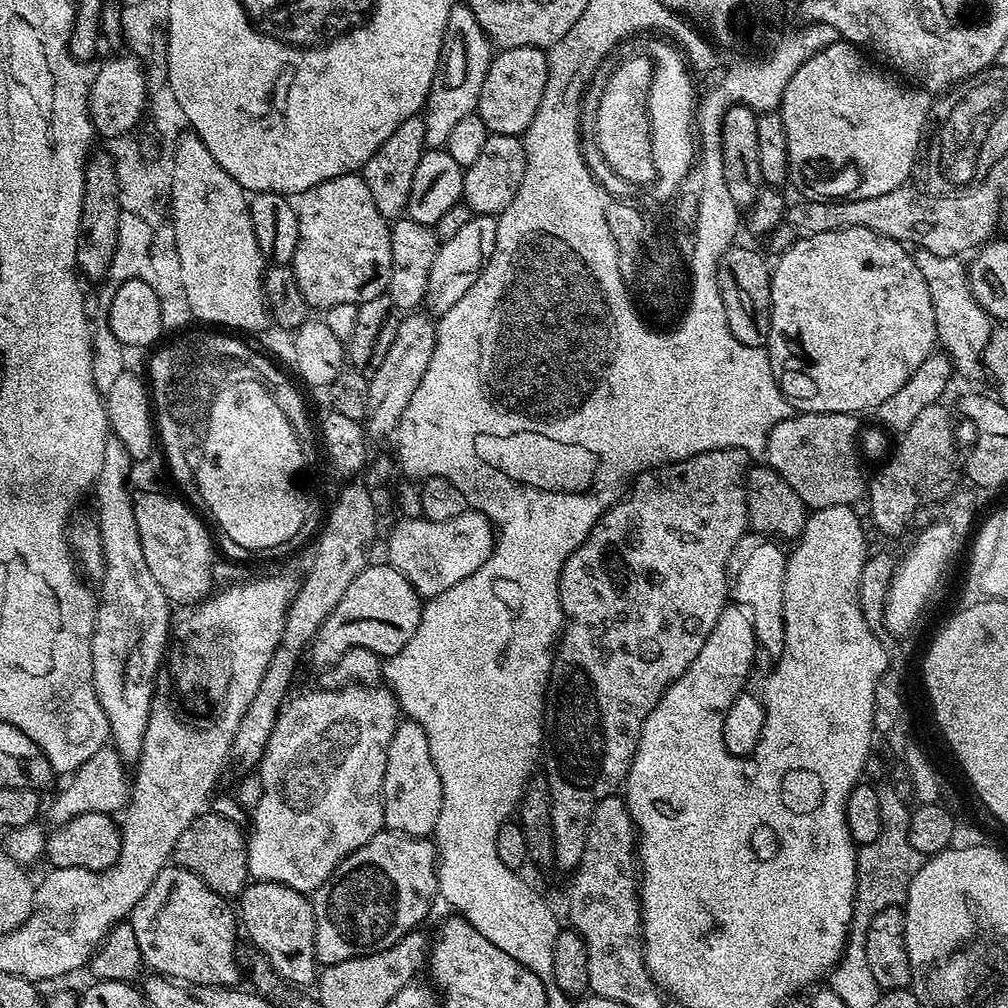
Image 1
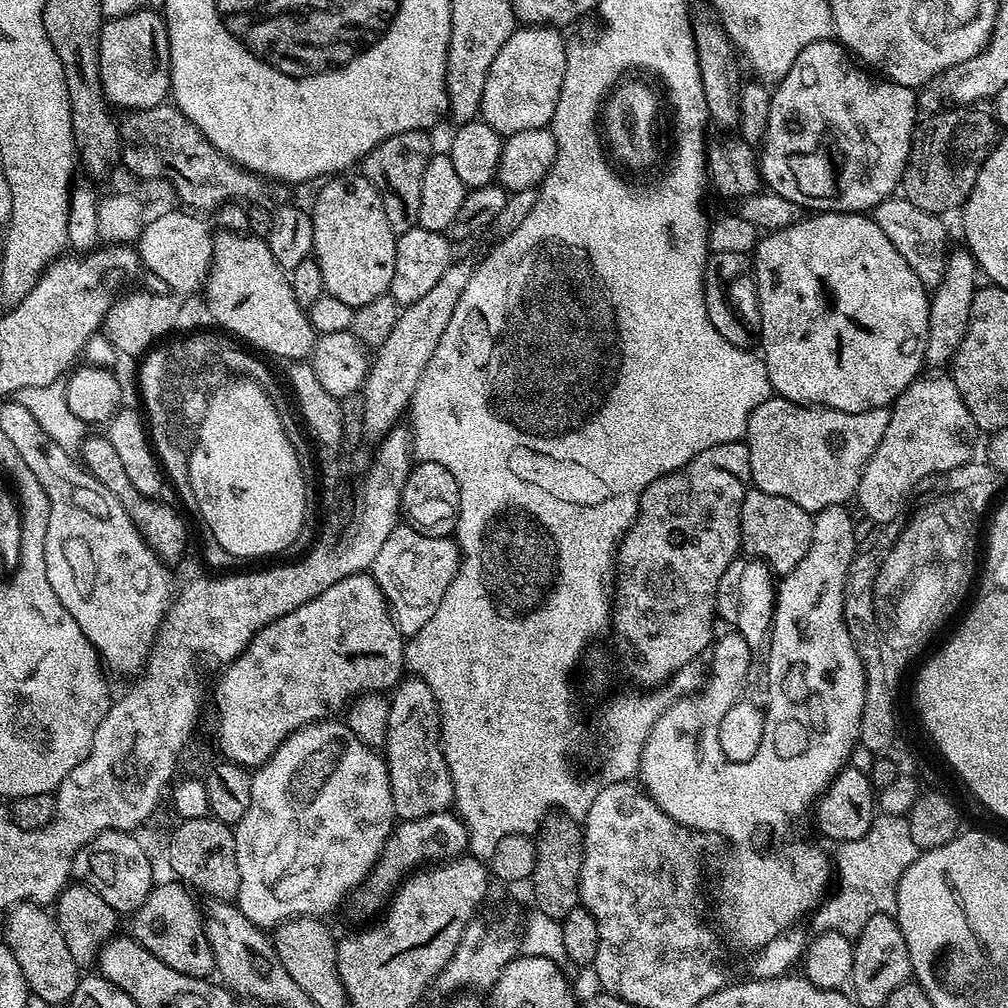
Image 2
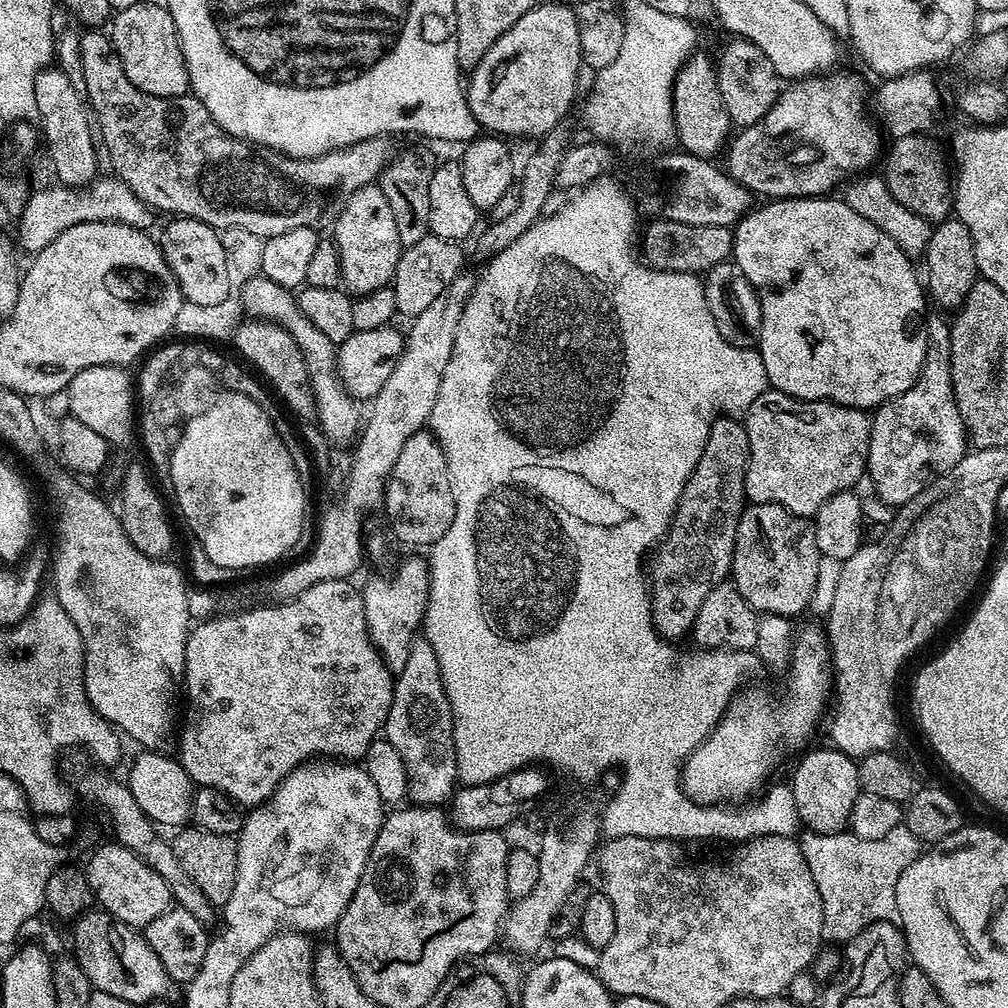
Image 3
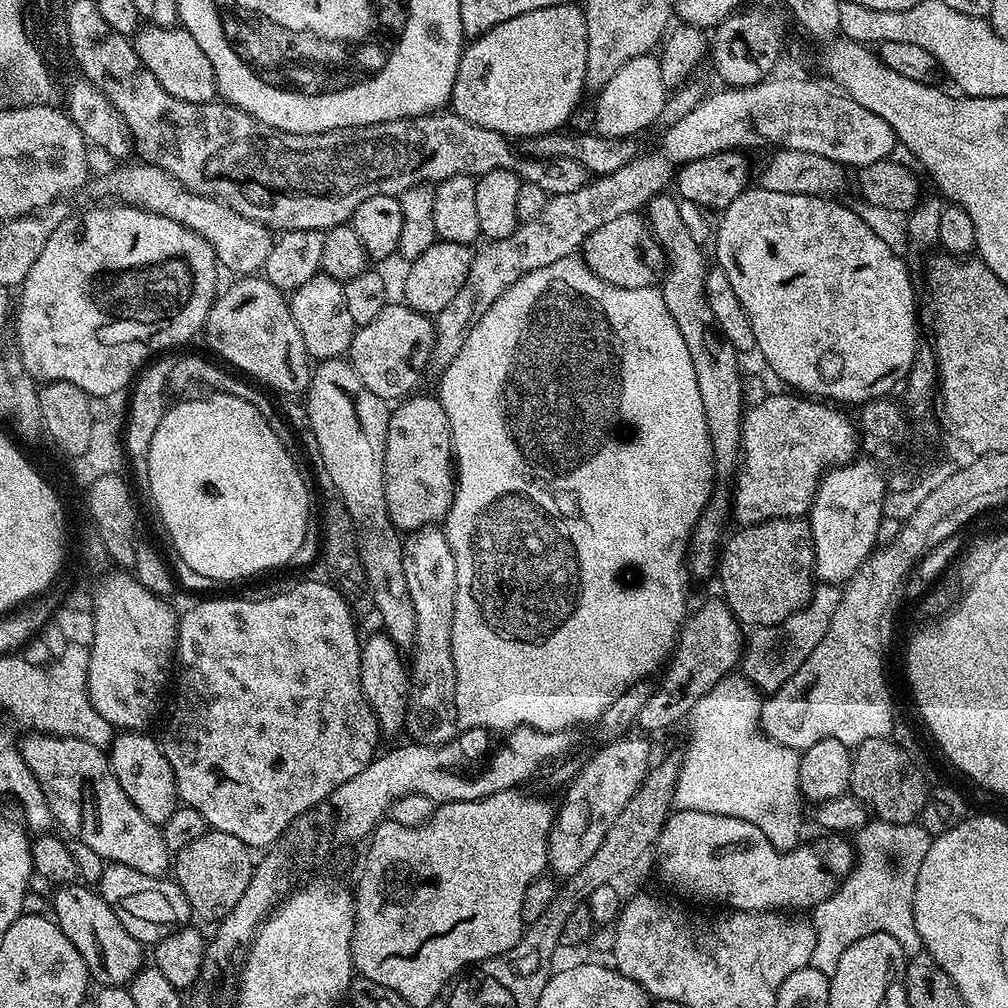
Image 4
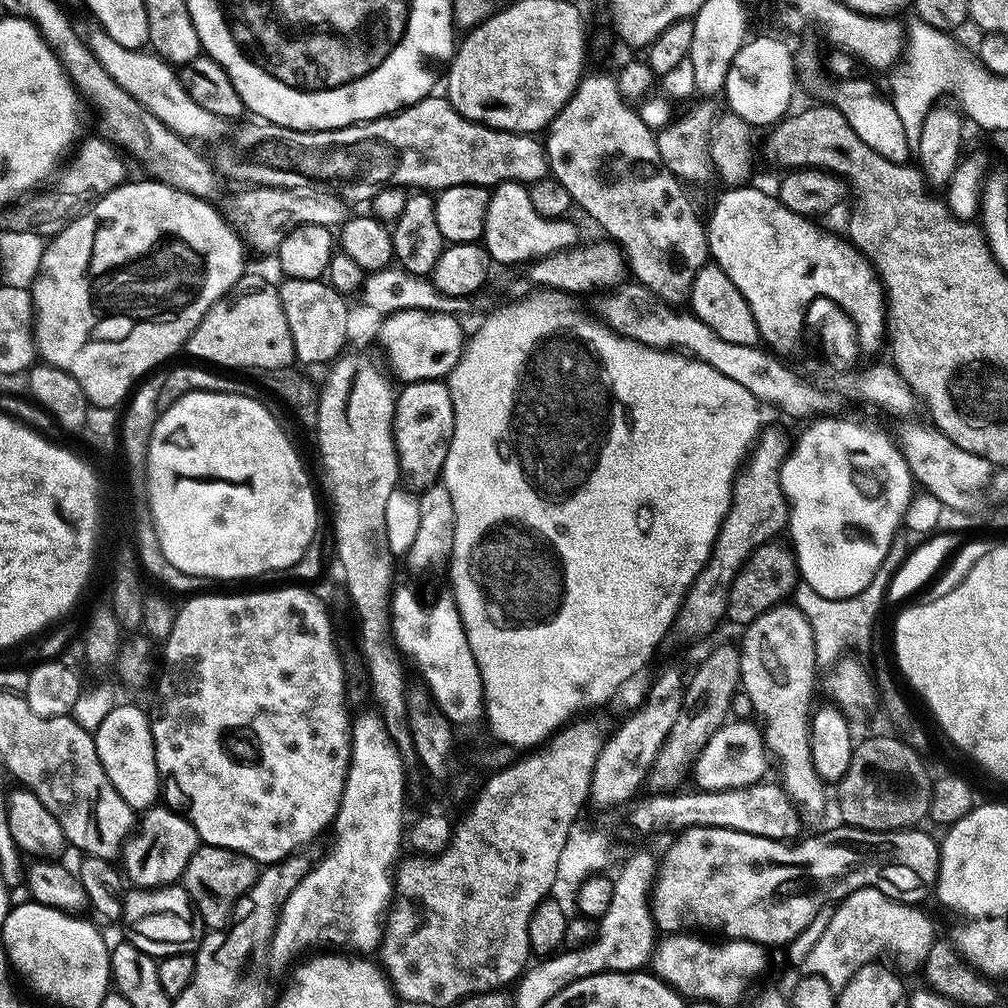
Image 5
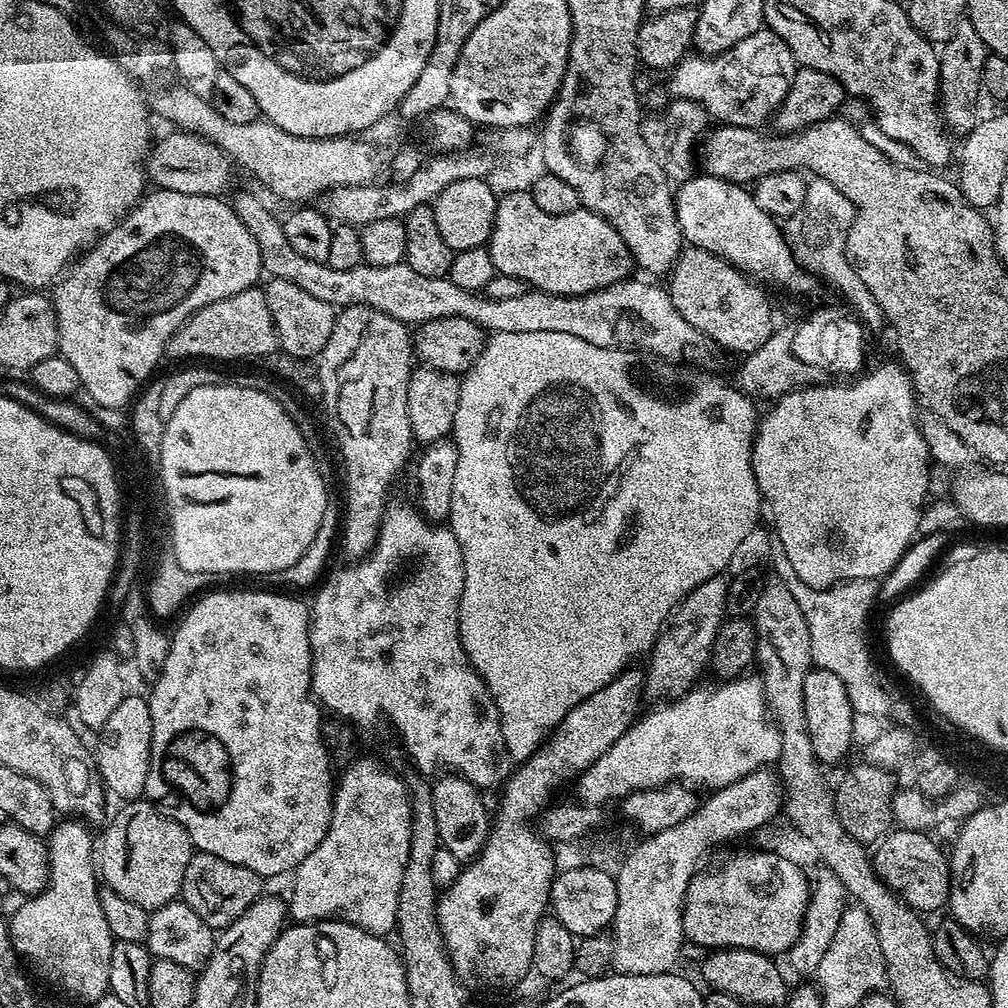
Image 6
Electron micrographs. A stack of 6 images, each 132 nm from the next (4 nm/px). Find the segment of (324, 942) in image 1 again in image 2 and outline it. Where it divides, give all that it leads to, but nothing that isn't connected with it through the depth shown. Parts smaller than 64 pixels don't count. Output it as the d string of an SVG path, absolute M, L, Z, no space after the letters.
M455 811L426 814L426 818L400 820L393 827L384 848L380 851L380 857L376 859L376 864L370 869L366 879L353 888L347 897L346 909L348 908L354 919L364 920L360 922L371 921L387 909L393 894L404 883L406 877L417 871L425 862L454 860L467 852L468 831Z

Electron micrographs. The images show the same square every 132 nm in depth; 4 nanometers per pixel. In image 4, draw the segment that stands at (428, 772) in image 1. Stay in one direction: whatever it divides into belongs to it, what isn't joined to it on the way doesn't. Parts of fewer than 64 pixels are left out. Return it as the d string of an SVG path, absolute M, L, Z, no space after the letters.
M433 526L407 533L400 545L400 557L402 574L406 574L406 590L410 590L410 599L414 601L418 625L418 631L414 633L416 644L410 650L408 713L404 726L415 743L445 744L458 735L456 671L452 653L456 567L447 531Z

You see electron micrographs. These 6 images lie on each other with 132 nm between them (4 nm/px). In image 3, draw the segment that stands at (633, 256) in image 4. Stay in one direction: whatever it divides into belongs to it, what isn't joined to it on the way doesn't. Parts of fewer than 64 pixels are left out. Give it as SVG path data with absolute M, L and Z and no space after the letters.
M655 219L640 238L643 261L651 268L663 272L688 272L703 274L714 265L725 263L732 255L733 231L720 226L690 226L688 223Z

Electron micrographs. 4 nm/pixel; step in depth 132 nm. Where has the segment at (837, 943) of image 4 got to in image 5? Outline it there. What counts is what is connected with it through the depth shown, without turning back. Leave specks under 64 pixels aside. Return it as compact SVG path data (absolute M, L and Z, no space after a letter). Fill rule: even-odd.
M863 888L850 894L832 908L829 925L808 956L807 975L826 978L832 981L833 989L839 990L846 986L846 982L850 982L858 969L875 961L879 952L895 944L904 952L928 952L932 943L938 939L938 932L932 929L932 920L922 909L914 904L892 900L876 888ZM830 940L841 940L841 944L831 948L828 945Z

